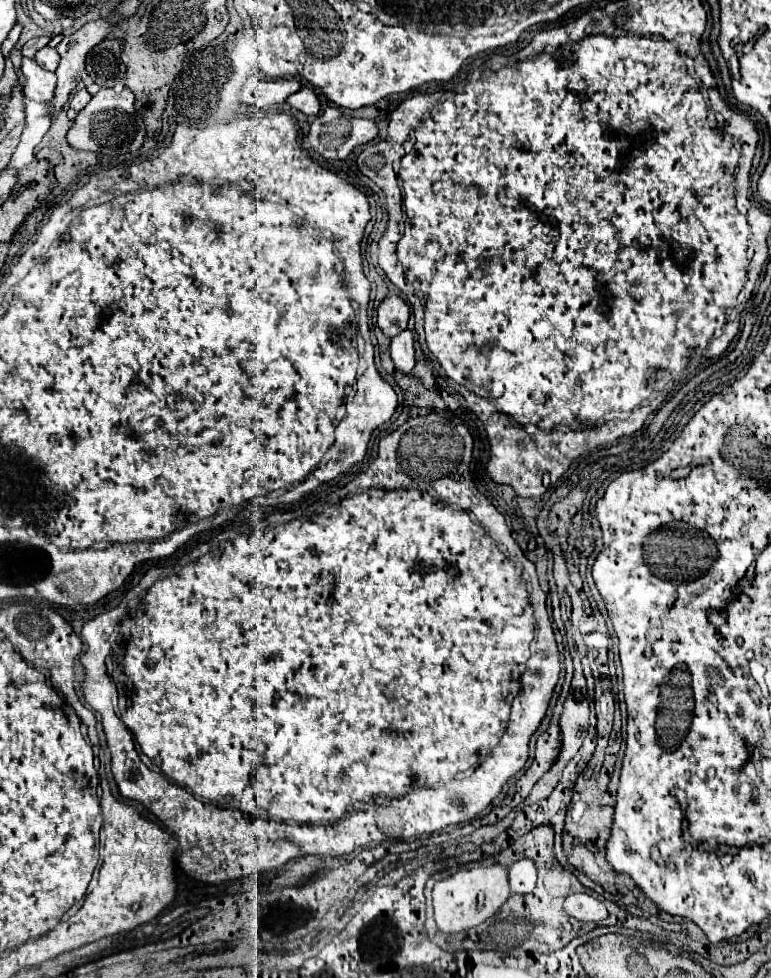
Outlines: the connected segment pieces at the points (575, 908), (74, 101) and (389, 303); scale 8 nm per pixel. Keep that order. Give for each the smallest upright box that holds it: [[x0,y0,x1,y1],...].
[[564,893,608,923],[70,89,90,111],[378,295,410,337]]

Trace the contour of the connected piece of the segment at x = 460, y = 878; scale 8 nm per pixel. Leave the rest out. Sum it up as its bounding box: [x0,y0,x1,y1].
[432,865,508,933]

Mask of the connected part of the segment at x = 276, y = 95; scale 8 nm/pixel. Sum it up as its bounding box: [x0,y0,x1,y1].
[242,79,300,107]

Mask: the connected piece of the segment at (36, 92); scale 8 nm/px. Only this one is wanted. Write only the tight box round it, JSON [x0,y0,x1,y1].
[22,59,56,101]

